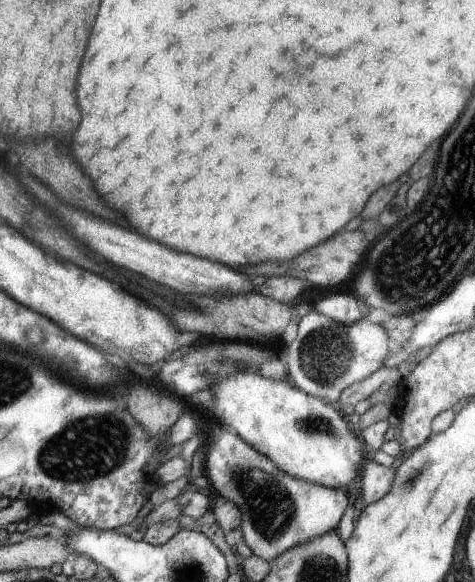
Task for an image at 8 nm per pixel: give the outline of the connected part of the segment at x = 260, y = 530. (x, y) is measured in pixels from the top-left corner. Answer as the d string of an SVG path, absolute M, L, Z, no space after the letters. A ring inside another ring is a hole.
M212 423L210 426L211 431L203 445L206 451L205 475L210 479L214 494L232 501L240 509L240 529L243 532L243 539L253 551L254 556L270 562L276 557L282 556L282 553L288 549L293 549L310 539L326 536L336 531L336 527L348 507L346 493L291 477L284 471L278 470L268 457L260 453L256 447L250 446L240 435L234 434L225 427L220 427L216 423Z

